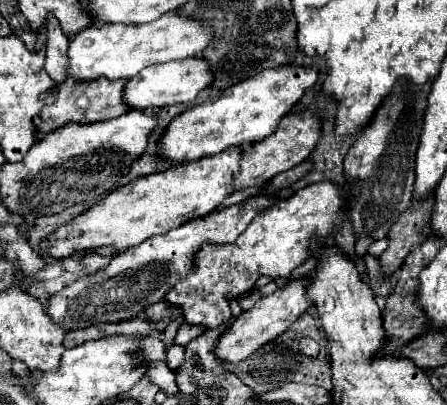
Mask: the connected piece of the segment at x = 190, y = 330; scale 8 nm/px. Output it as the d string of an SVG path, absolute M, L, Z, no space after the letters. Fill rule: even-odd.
M187 322L179 327L175 342L178 345L186 346L191 340L195 339L205 331L205 328L202 326L190 325Z

